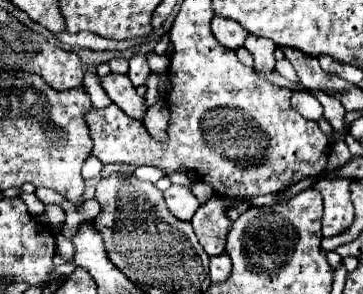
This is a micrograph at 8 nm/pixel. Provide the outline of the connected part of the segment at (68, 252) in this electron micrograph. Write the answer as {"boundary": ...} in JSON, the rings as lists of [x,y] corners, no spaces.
{"boundary":[[[63,234],[57,236],[57,252],[59,252],[61,256],[65,256],[67,262],[73,262],[73,244],[71,244],[71,240],[65,238]]]}

